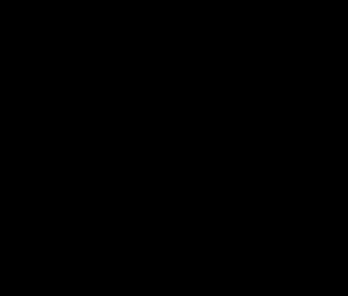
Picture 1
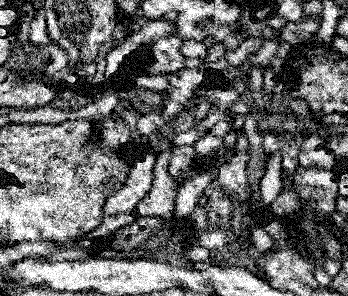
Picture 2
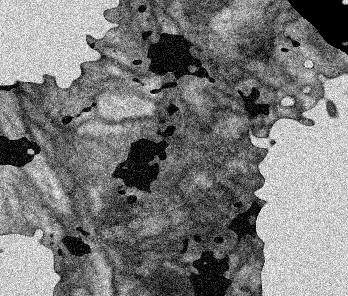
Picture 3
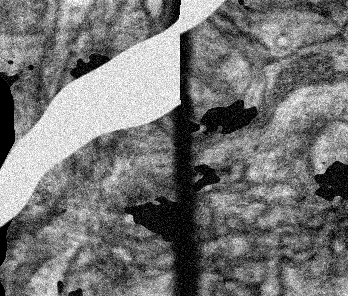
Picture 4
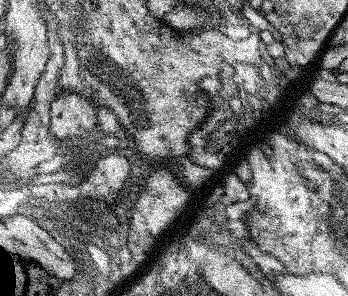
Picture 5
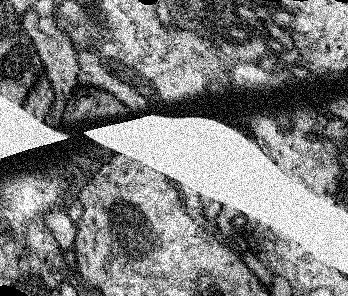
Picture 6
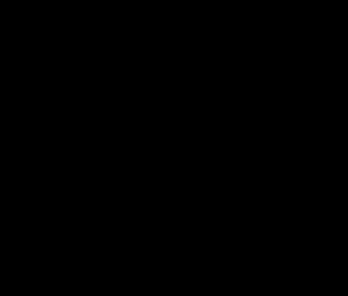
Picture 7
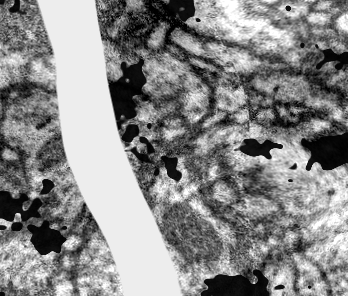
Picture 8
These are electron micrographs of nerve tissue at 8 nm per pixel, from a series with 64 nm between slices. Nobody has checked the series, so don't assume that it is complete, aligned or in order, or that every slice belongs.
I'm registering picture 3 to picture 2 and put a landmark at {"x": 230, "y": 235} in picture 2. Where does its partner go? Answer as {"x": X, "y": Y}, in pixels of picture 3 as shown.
{"x": 133, "y": 242}

